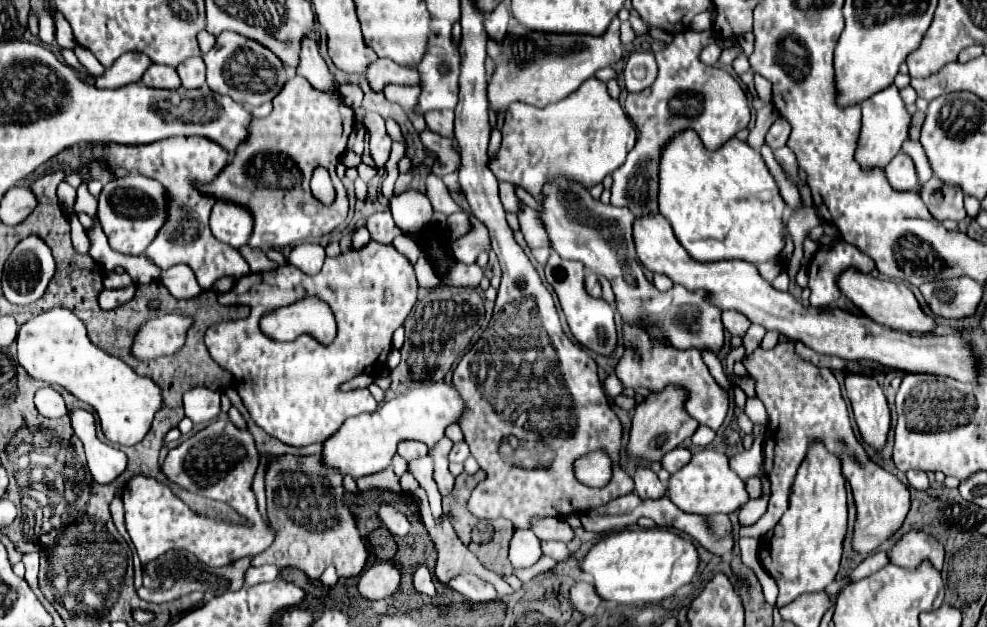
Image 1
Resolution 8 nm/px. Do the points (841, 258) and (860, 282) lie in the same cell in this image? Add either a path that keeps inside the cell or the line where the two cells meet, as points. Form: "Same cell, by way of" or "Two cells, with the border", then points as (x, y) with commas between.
Two cells, with the border (842, 297), (839, 287), (836, 285), (837, 276), (841, 273), (841, 270), (854, 266), (857, 270), (870, 274)

